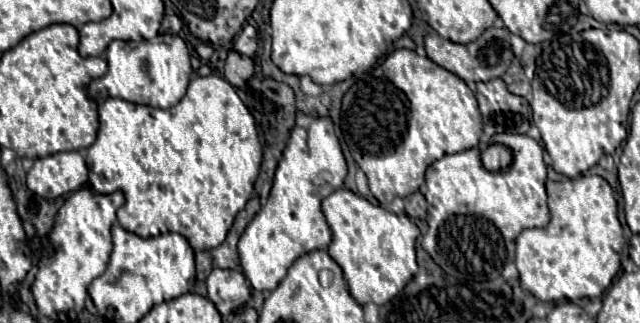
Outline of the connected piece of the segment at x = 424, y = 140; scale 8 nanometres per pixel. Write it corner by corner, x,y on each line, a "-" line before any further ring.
397,49
383,63
371,69
373,75
385,75
405,99
409,99
409,135
417,135
421,143
417,147
409,147
409,143
401,143
401,159
357,159
357,165
369,179
371,193
375,195
375,179
385,195
385,201
393,201
395,197
407,197
415,193
425,183
425,169
441,159
447,153
459,153
477,147
481,129
481,113
477,107
477,99
473,91
465,85
463,79
439,67
427,57
419,57
415,51

